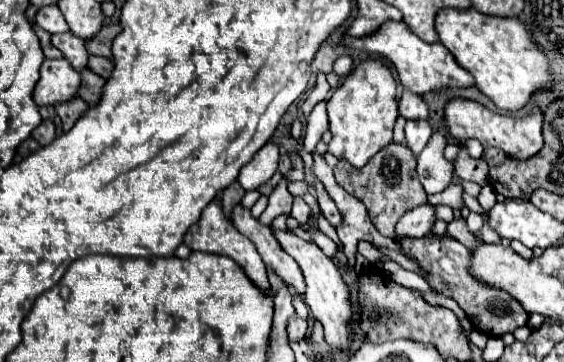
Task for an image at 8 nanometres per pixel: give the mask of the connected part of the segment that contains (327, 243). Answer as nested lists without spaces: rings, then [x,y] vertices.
[[[308,231],[307,233],[313,238],[321,250],[323,250],[326,256],[329,256],[331,259],[334,258],[338,246],[333,240],[319,231]]]

